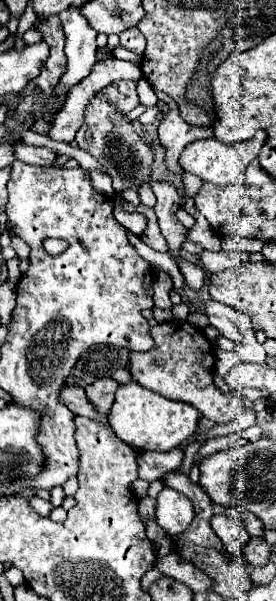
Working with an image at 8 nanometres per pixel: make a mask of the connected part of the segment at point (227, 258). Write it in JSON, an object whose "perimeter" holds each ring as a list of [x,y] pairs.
{"perimeter":[[[204,251],[202,253],[202,263],[204,267],[210,271],[210,273],[218,273],[218,271],[224,271],[224,269],[232,269],[232,267],[238,267],[238,265],[244,265],[250,261],[250,255],[248,253],[228,253],[228,251]]]}

